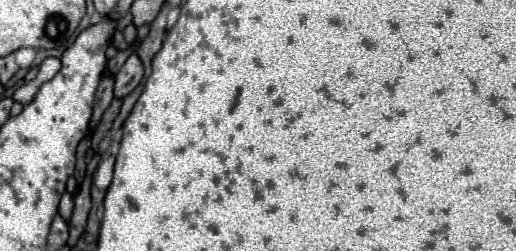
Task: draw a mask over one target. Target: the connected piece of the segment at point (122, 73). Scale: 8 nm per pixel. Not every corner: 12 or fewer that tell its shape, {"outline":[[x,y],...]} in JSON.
{"outline":[[133,54],[115,74],[115,98],[129,96],[143,80]]}

